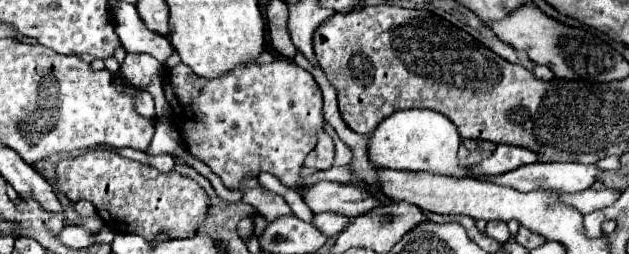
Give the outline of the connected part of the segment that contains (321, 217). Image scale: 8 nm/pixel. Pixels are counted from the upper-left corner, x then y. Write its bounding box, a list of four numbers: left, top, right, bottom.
[313,213,351,237]

